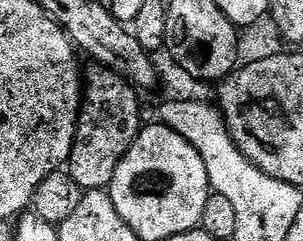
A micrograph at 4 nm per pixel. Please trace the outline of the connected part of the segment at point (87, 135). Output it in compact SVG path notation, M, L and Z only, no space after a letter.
M93 69L85 77L85 104L75 134L75 146L71 149L69 175L65 179L65 183L74 182L83 191L106 190L110 186L121 159L140 131L135 127L135 109L141 105L140 98L135 97L136 90L111 69Z

